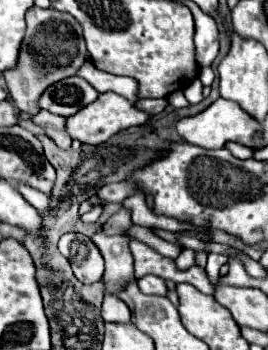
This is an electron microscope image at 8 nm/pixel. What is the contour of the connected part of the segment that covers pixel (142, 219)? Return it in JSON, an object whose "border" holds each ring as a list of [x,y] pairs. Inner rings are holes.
{"border":[[[132,194],[122,202],[124,208],[130,210],[132,214],[132,222],[138,226],[146,226],[146,228],[162,228],[162,230],[170,230],[170,232],[178,232],[178,230],[190,230],[190,226],[178,226],[178,222],[174,222],[174,218],[166,218],[166,216],[154,216],[152,210],[146,206],[144,196],[142,194]]]}

